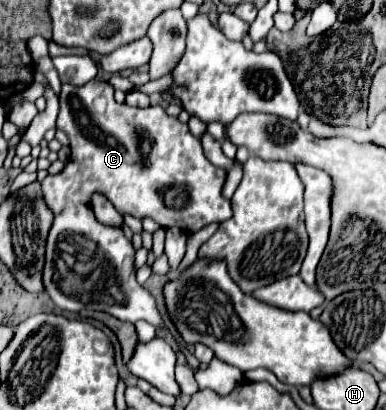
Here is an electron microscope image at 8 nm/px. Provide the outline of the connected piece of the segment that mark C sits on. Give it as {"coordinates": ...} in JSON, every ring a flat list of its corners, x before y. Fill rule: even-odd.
{"coordinates":[[91,79,81,87,65,83,61,91,61,109,57,117,57,127,67,133,73,155,69,157,63,173,47,175,41,181,43,197,55,215,61,213,67,201,91,205,91,195,95,191,107,195,107,199,115,205,115,209,121,215,131,213,137,219,153,217,163,229,179,227,187,233,195,233,205,225,223,223,233,215,231,201,221,195,227,171,215,167,203,155,201,141,189,131,189,127,181,123,177,117,169,117,161,105,149,105,145,109,137,109,125,103,117,103,113,99,113,87,101,79]]}

